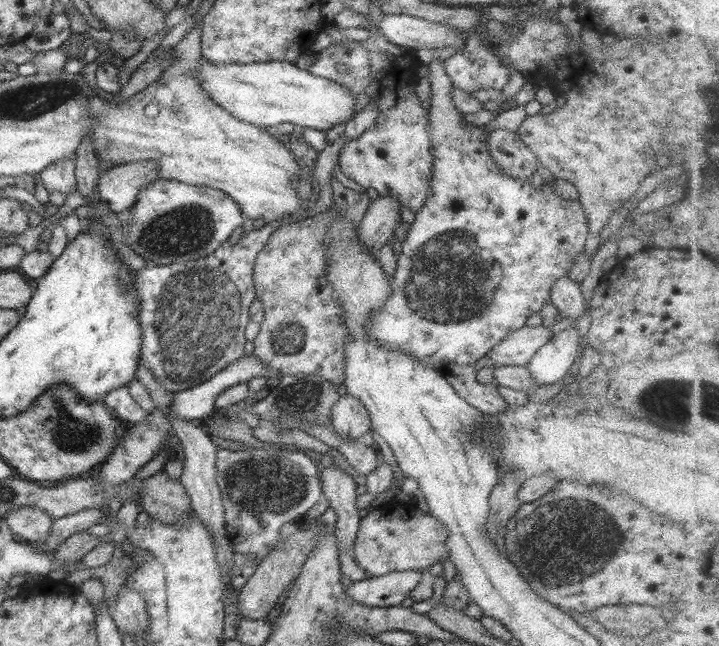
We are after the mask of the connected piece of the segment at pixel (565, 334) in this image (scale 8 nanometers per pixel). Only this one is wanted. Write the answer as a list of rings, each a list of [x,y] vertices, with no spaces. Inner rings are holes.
[[[569,325],[539,347],[526,365],[533,382],[539,386],[561,382],[571,365],[577,362],[577,342],[579,333],[575,326]]]

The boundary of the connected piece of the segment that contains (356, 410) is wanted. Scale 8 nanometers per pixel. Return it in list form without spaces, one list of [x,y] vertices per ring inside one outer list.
[[[347,392],[333,403],[330,420],[330,425],[335,429],[335,433],[341,437],[347,437],[347,439],[359,441],[360,436],[370,429],[367,410]]]

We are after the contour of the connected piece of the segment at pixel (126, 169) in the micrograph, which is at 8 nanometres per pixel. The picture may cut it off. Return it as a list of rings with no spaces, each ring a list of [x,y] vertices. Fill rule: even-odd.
[[[153,160],[111,166],[99,174],[96,186],[99,200],[118,215],[135,204],[135,196],[145,184],[157,179],[157,162]]]

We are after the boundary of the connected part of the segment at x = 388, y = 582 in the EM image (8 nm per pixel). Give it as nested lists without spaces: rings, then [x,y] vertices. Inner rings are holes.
[[[419,570],[390,572],[352,582],[345,588],[345,596],[365,606],[385,608],[397,606],[417,586],[423,577]]]

